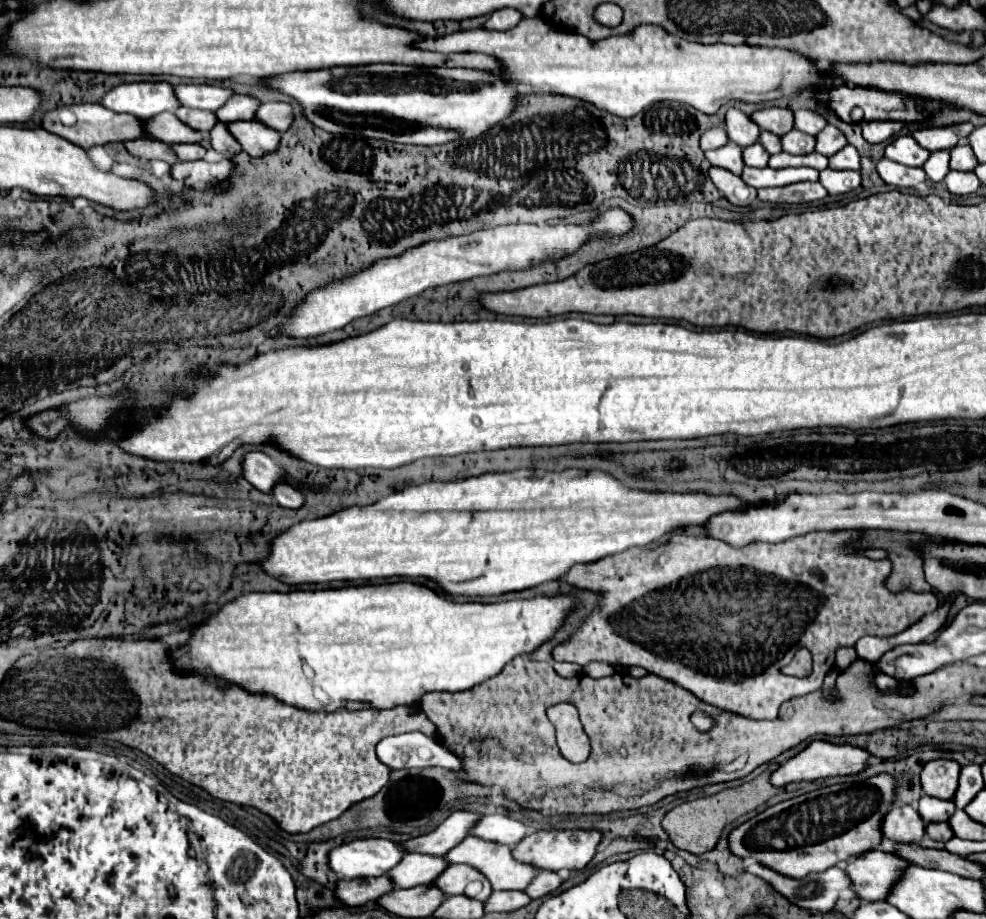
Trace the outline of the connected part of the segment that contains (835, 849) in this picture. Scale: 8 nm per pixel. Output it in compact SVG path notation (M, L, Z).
M888 773L874 775L846 787L824 787L768 807L750 821L736 827L730 837L730 851L742 859L756 859L762 865L786 875L806 877L838 863L860 857L882 843L882 817L896 797L896 779Z

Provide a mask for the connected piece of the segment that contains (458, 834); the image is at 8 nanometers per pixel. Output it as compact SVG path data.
M454 811L440 827L436 827L434 831L408 839L404 843L404 847L408 851L416 851L416 853L432 853L432 855L444 855L448 853L448 849L454 849L460 841L464 841L466 835L472 833L472 825L476 825L476 821L480 821L482 815L472 813L472 811Z

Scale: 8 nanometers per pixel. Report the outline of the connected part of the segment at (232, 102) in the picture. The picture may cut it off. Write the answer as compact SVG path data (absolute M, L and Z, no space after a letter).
M234 95L228 99L228 103L216 111L218 121L240 121L240 119L256 119L256 109L262 105L262 101L258 101L252 95Z

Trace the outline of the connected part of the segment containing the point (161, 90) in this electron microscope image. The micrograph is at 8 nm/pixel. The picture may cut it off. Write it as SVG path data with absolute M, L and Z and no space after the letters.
M140 81L114 87L104 95L102 105L116 113L132 113L140 119L152 119L164 111L176 111L180 101L176 99L174 85L166 81Z

